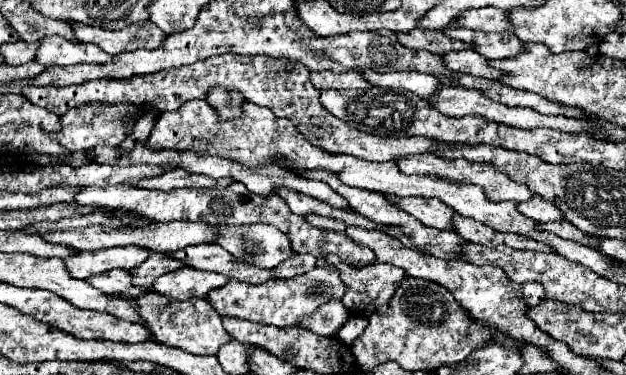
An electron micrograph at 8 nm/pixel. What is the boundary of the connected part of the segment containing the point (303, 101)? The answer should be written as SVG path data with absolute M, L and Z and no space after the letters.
M218 55L206 61L192 63L188 67L180 69L166 69L160 73L152 75L140 75L134 79L98 79L92 83L84 85L70 85L70 87L26 87L24 97L40 105L56 115L62 115L68 111L68 107L76 107L80 103L88 101L108 101L108 103L134 103L134 105L152 105L160 111L176 111L182 103L190 99L206 99L208 91L212 87L226 87L238 91L246 101L252 101L256 105L272 109L276 117L286 117L290 119L304 137L312 141L312 145L322 147L328 153L344 153L344 155L354 155L366 161L376 161L376 163L386 163L386 161L396 161L402 157L412 157L412 155L422 155L422 153L434 153L436 149L444 147L440 141L432 139L420 139L420 137L402 137L402 139L392 139L392 137L378 137L378 135L368 135L364 131L352 129L348 123L336 119L332 113L328 113L318 97L320 91L312 87L310 83L310 71L300 65L292 63L288 59L274 59L274 57L244 57L244 55Z

